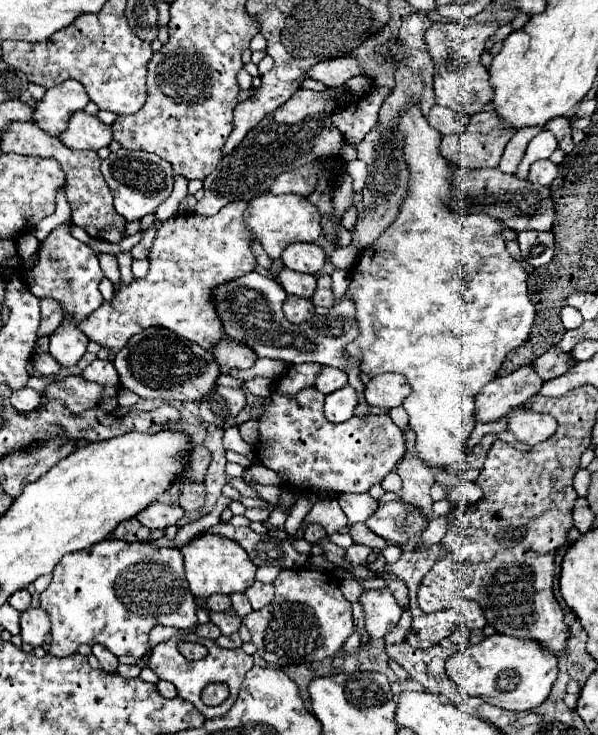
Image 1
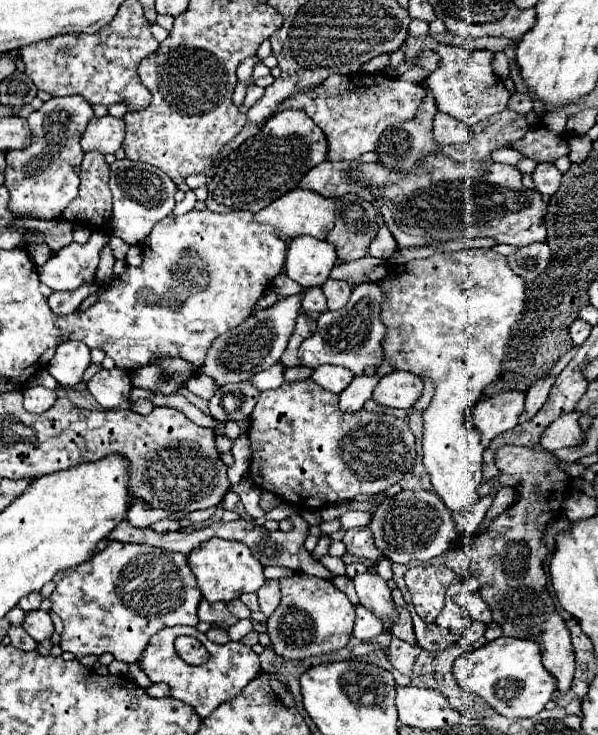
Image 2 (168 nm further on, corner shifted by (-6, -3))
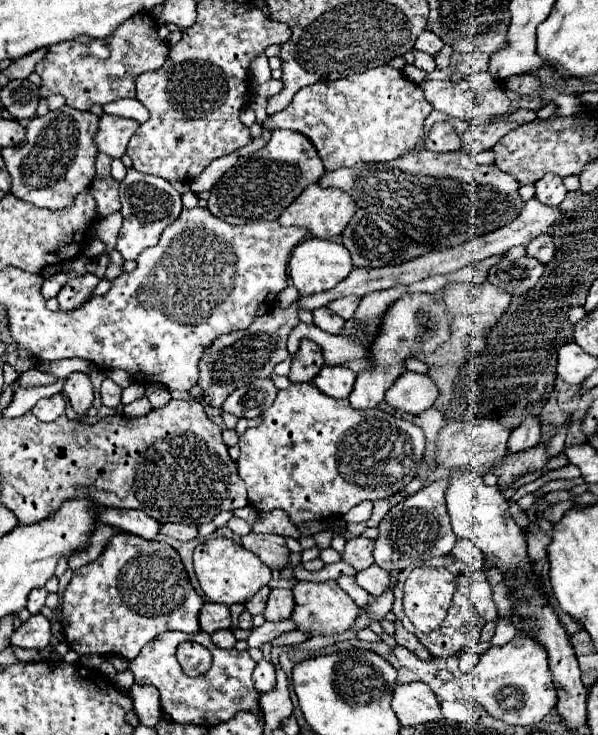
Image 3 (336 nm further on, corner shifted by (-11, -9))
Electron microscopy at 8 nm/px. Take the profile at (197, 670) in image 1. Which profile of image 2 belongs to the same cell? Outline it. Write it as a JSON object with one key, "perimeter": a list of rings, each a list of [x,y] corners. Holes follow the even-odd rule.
{"perimeter":[[[172,626],[172,628],[162,628],[158,630],[148,646],[144,648],[138,666],[144,670],[144,674],[152,682],[166,682],[172,690],[172,698],[192,706],[200,718],[206,718],[216,706],[224,702],[224,694],[240,694],[242,688],[254,680],[260,674],[260,660],[258,654],[252,652],[250,646],[244,646],[242,642],[228,642],[228,644],[214,644],[210,642],[202,632],[198,632],[192,626]],[[176,636],[194,636],[198,638],[206,650],[210,652],[210,658],[202,666],[188,666],[182,662],[182,658],[174,650],[174,640]]]}

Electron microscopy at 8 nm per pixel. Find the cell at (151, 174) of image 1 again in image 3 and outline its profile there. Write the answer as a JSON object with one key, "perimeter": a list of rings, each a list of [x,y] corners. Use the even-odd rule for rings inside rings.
{"perimeter":[[[127,168],[125,178],[121,180],[119,186],[119,196],[121,196],[121,214],[123,214],[123,226],[119,232],[117,240],[117,250],[125,260],[137,260],[137,256],[145,250],[157,244],[159,234],[171,226],[183,206],[181,206],[181,194],[163,178],[159,176],[147,176],[137,172],[135,168]]]}

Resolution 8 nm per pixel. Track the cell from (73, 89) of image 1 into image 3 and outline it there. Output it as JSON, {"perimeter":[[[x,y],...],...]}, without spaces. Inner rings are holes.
{"perimeter":[[[71,106],[47,112],[47,116],[35,116],[27,124],[25,142],[13,148],[1,148],[1,156],[11,174],[11,194],[37,208],[59,210],[75,202],[75,194],[89,188],[95,176],[97,148],[93,136],[97,132],[99,118],[91,112],[81,112]]]}

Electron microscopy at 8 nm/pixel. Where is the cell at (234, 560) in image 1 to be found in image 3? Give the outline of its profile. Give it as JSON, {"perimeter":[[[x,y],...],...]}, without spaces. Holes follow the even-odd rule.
{"perimeter":[[[211,538],[199,544],[193,552],[193,566],[207,600],[217,604],[227,604],[227,606],[245,604],[253,594],[257,594],[271,580],[271,570],[267,564],[259,560],[259,556],[255,556],[253,552],[245,550],[243,546],[227,538]]]}

